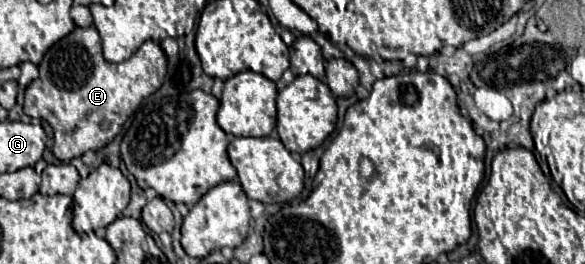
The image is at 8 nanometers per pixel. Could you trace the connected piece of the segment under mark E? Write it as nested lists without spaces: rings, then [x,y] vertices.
[[[76,27],[46,51],[38,69],[38,79],[26,87],[24,113],[50,123],[54,131],[52,153],[70,163],[70,159],[82,157],[88,149],[98,151],[108,145],[142,99],[160,89],[166,75],[166,55],[160,43],[146,41],[130,59],[108,63],[102,55],[96,27]]]

